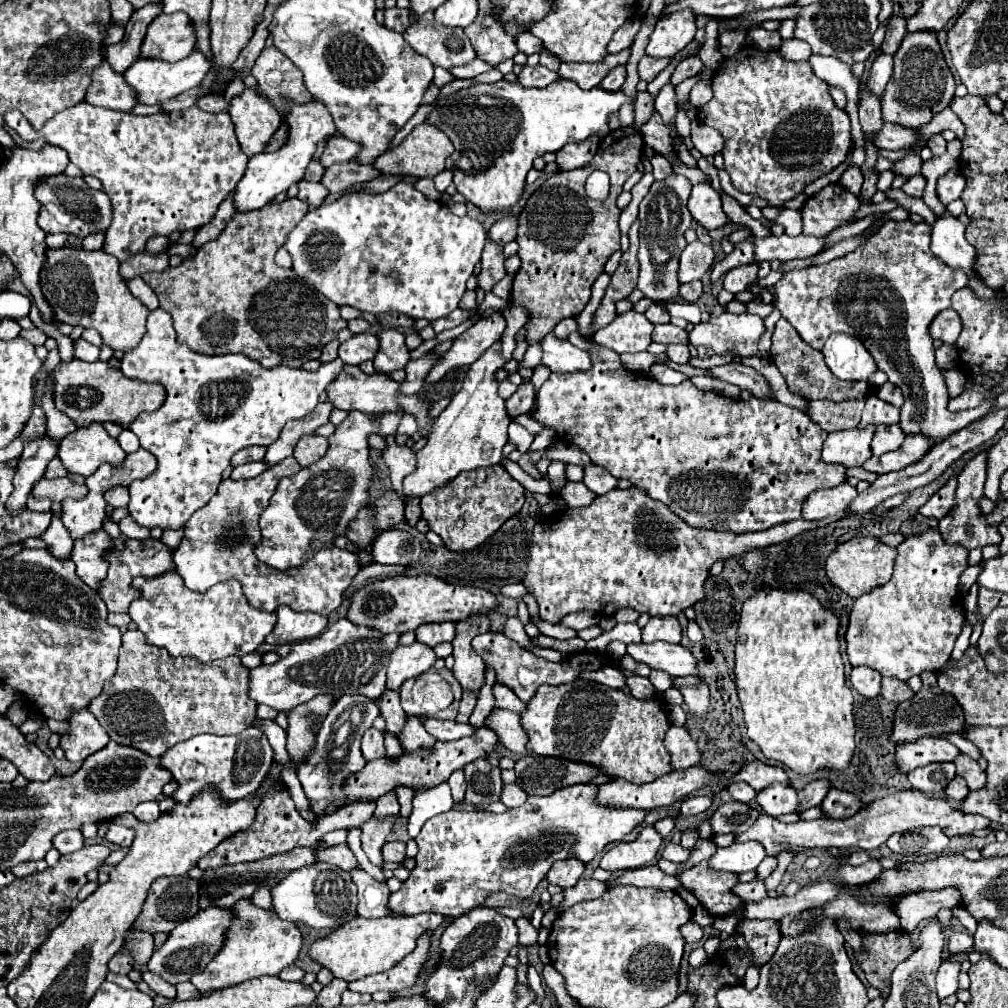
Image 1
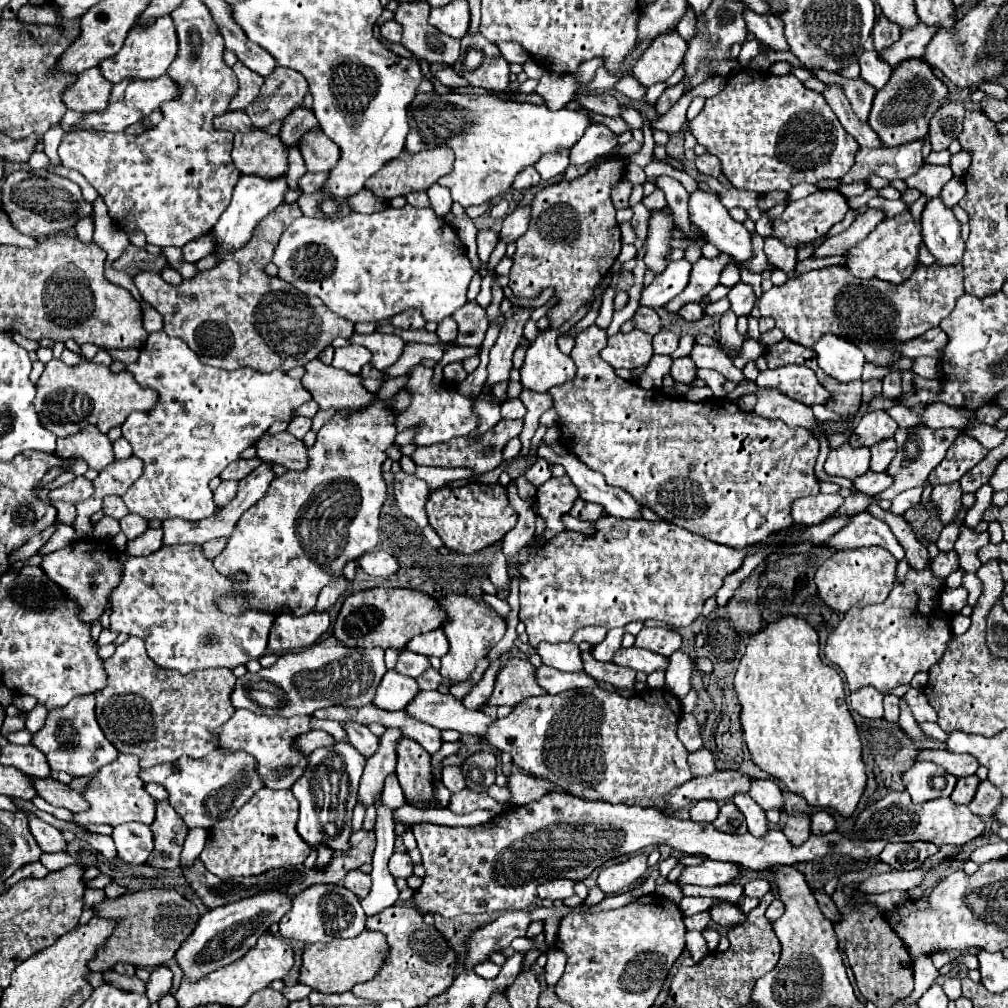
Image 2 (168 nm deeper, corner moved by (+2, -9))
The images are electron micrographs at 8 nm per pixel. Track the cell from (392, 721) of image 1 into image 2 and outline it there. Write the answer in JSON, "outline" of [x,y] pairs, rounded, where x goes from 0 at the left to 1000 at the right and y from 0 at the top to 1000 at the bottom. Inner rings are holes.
{"outline":[[[397,733],[393,769],[403,797],[415,803],[425,803],[429,791],[427,749],[413,735]]]}

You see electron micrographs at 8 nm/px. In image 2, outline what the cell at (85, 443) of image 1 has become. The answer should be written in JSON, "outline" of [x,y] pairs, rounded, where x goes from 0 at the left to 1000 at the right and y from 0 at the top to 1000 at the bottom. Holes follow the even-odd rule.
{"outline":[[[93,422],[83,424],[73,434],[58,436],[56,449],[60,453],[81,453],[87,463],[95,467],[101,467],[107,459],[113,457],[109,436],[101,432]]]}

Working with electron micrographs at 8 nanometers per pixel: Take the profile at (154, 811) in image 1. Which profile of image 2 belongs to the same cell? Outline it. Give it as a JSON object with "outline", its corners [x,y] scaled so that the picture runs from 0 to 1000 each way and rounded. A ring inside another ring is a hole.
{"outline":[[[123,816],[113,820],[111,832],[117,842],[117,852],[129,858],[145,856],[147,848],[153,842],[153,828],[149,818],[143,816]]]}

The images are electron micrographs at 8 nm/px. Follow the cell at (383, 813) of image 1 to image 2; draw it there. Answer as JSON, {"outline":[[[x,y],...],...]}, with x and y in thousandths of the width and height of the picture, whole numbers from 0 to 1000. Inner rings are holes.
{"outline":[[[387,767],[387,769],[383,771],[379,789],[381,789],[381,799],[383,799],[383,801],[387,799],[387,803],[395,803],[395,801],[401,799],[401,787],[399,787],[397,777],[395,777],[395,773],[393,773],[391,767]]]}

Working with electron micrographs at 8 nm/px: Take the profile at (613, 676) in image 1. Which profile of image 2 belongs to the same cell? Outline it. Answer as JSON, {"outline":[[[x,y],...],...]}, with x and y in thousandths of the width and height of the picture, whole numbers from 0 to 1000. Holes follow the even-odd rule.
{"outline":[[[536,660],[536,662],[532,662],[532,670],[534,670],[534,680],[538,680],[538,684],[544,689],[554,689],[554,688],[563,686],[563,684],[577,684],[577,682],[591,680],[591,676],[585,670],[581,670],[579,666],[560,668],[560,666],[554,666],[550,662]]]}

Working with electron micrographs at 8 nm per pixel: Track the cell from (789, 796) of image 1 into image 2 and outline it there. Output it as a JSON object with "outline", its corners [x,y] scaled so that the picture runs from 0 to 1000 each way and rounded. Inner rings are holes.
{"outline":[[[748,773],[742,787],[746,789],[746,793],[748,793],[750,797],[754,797],[754,801],[756,801],[758,805],[768,803],[768,801],[776,803],[776,785],[774,785],[774,781],[772,781],[768,775]]]}

